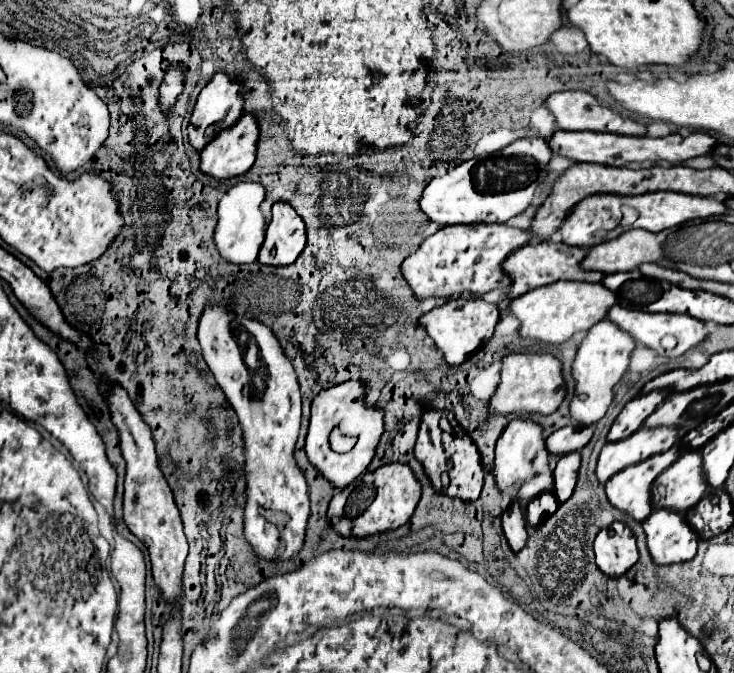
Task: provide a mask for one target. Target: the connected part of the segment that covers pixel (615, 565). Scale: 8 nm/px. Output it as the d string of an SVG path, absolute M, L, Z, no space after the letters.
M613 523L595 539L595 559L599 571L607 577L625 575L639 559L633 533L623 523Z

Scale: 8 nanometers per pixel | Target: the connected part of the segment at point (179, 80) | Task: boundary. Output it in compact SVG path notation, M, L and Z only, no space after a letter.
M179 67L167 71L167 77L159 89L159 103L161 103L163 111L167 111L175 103L177 95L183 91L183 79L185 77L183 77L183 71Z

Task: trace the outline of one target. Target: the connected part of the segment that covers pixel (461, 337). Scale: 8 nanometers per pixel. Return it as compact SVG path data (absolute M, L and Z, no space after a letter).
M451 299L441 307L435 307L427 315L419 319L419 327L425 329L425 333L433 339L433 345L443 353L447 365L455 367L461 365L473 351L477 351L481 345L485 345L493 329L499 321L499 311L495 305L485 303L483 299Z

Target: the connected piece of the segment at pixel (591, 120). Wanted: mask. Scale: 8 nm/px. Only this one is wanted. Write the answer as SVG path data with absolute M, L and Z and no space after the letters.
M587 91L553 93L545 99L545 107L553 113L559 129L565 129L565 131L609 131L609 133L619 133L619 135L645 135L647 133L647 129L641 123L635 123L631 119L621 119L619 113L613 113L611 109L601 107L599 101Z

